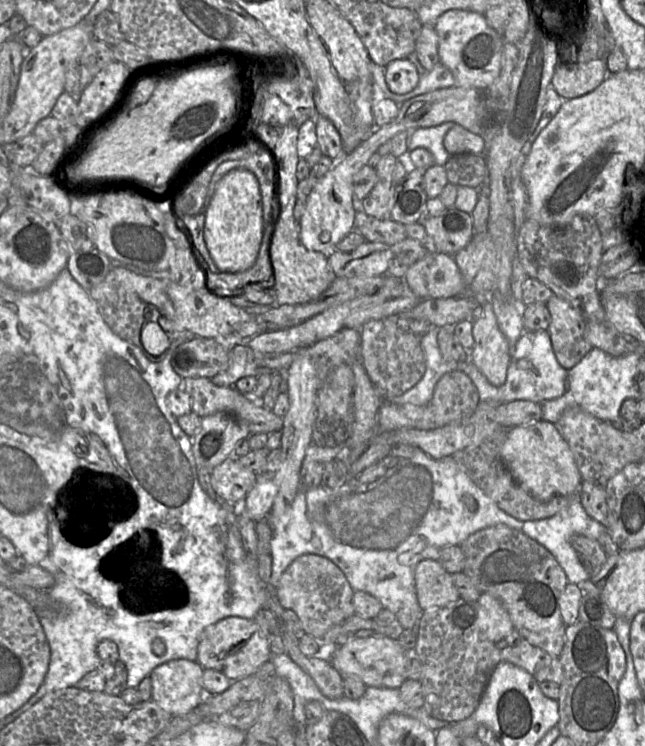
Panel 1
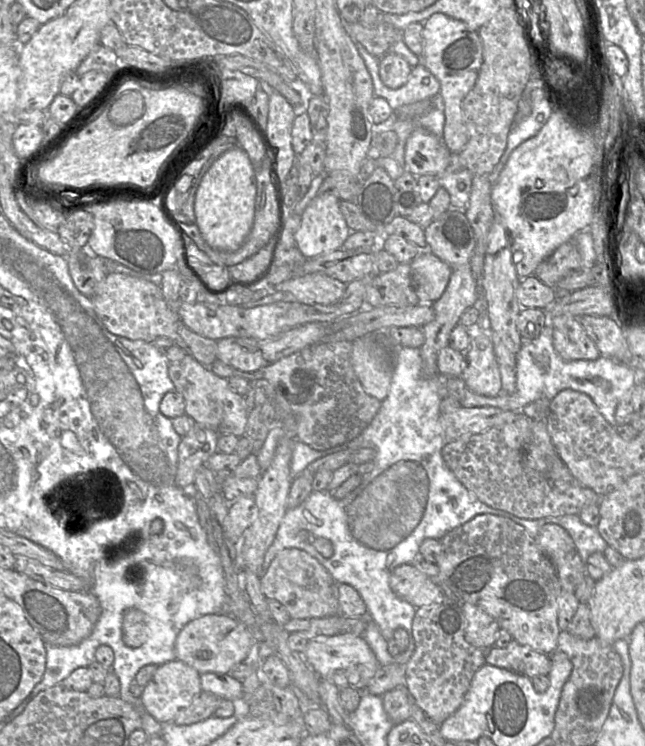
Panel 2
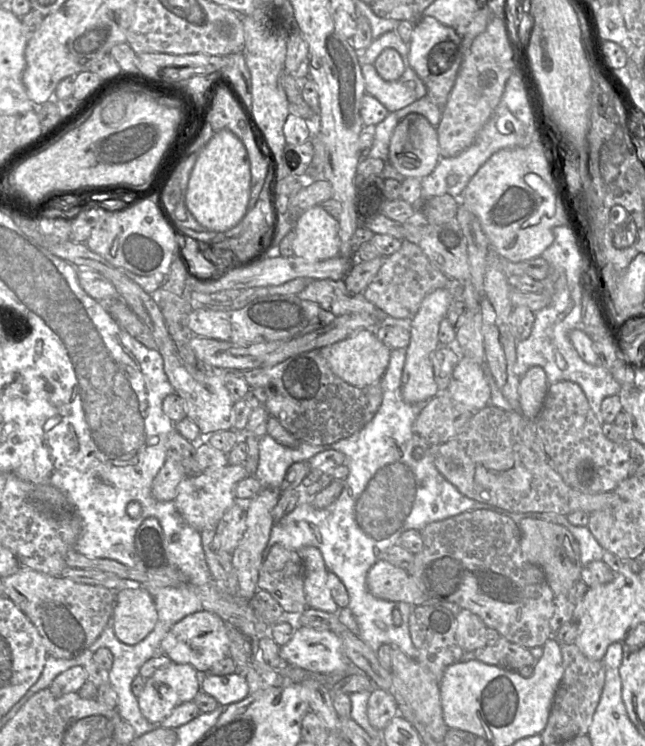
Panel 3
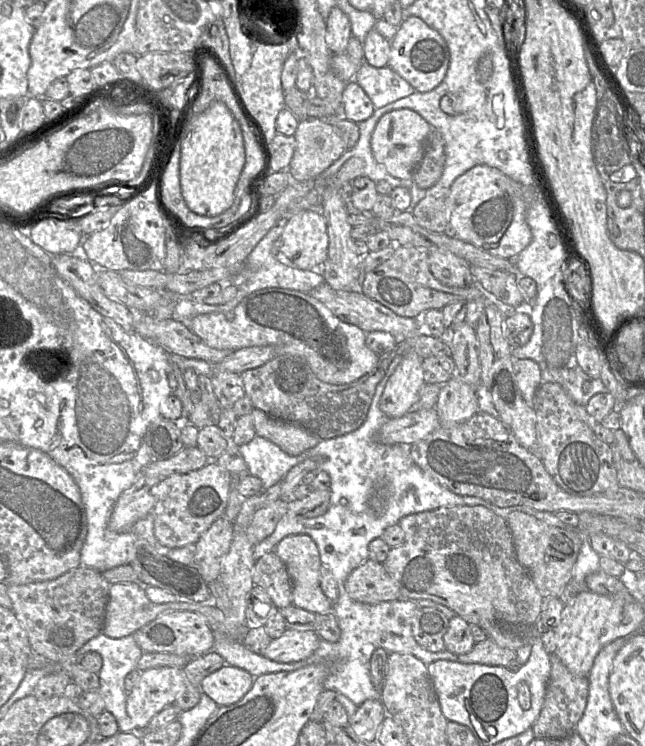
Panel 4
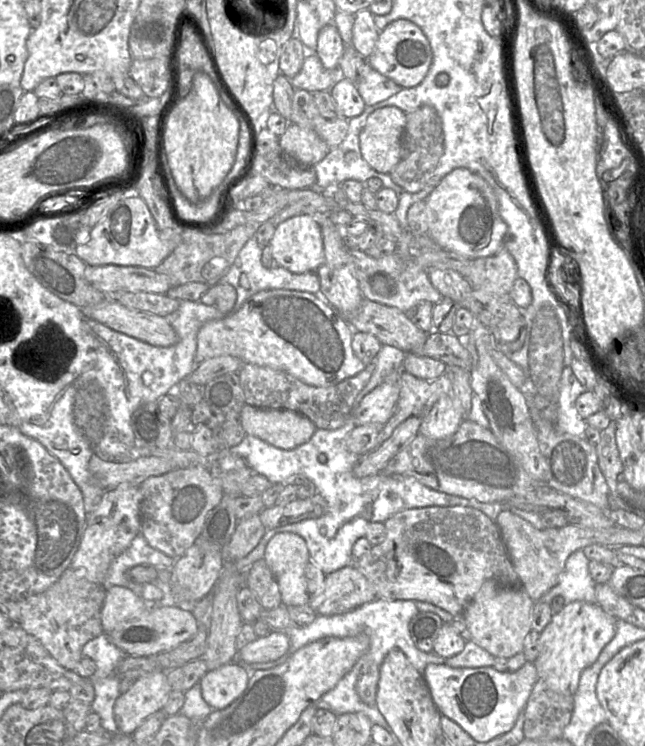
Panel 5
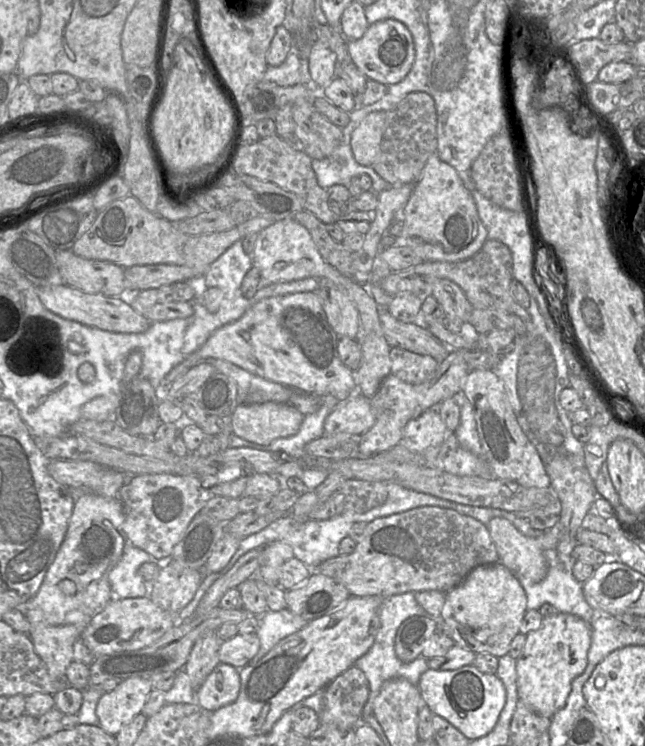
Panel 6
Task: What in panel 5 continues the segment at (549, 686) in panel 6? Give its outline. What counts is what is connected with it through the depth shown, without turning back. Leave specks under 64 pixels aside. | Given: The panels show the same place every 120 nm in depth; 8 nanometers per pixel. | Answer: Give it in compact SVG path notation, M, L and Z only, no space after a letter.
M574 601L553 615L540 633L539 654L533 662L539 679L558 693L574 695L581 673L591 666L602 649L612 640L616 631L616 618L606 613L597 603Z

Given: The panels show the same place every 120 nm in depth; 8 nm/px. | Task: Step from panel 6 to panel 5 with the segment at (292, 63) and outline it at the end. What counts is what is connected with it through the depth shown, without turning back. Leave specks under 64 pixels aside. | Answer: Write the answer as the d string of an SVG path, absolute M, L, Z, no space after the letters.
M315 51L307 53L301 70L290 79L295 89L303 89L311 93L317 91L330 92L332 87L342 80L344 74L339 67L326 69Z

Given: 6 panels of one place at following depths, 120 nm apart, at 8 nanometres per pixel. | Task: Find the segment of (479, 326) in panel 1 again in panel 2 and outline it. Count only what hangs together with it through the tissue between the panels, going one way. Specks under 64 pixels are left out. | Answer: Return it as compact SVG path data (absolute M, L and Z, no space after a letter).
M476 323L468 329L470 345L464 355L460 377L473 393L483 396L497 396L501 390L501 376L494 353L491 333Z

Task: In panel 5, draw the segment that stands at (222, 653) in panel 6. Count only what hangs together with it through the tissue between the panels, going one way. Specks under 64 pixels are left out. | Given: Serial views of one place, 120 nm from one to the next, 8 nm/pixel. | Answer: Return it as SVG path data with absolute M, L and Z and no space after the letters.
M283 631L272 632L258 637L237 651L237 658L243 664L254 664L276 660L289 650L289 637Z

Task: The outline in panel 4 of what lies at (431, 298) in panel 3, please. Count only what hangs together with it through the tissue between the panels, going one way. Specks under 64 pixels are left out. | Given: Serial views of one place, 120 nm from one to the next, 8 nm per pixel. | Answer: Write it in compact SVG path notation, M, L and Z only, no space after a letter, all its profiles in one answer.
M403 355L402 361L389 378L381 396L380 409L390 418L400 418L418 403L426 384L423 378L423 358Z

